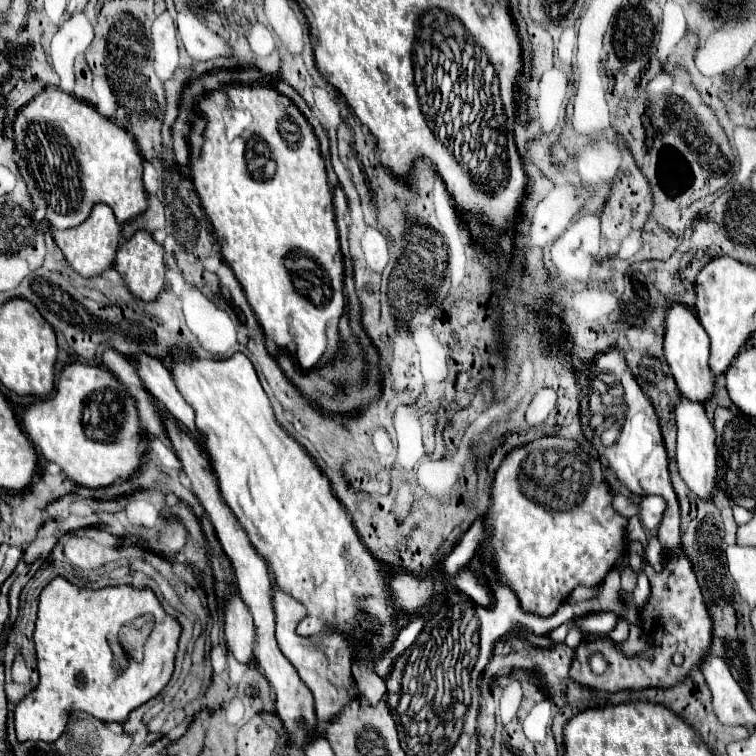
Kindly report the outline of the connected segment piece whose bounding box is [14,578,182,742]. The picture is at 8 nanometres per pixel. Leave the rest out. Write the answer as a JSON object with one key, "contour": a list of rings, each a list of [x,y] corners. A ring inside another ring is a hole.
{"contour":[[[56,578],[52,580],[52,584],[48,588],[56,588],[58,584],[58,590],[56,592],[62,592],[60,596],[46,596],[46,590],[44,590],[44,596],[40,594],[40,600],[68,600],[68,606],[76,606],[78,612],[72,616],[70,614],[70,608],[68,608],[68,632],[64,632],[64,644],[62,644],[62,634],[60,634],[60,648],[56,652],[56,646],[54,650],[46,648],[46,650],[38,650],[38,674],[40,674],[40,682],[34,690],[30,690],[16,706],[14,706],[14,728],[16,728],[16,738],[18,742],[26,742],[26,740],[42,740],[42,742],[56,742],[66,726],[66,720],[70,716],[70,712],[74,710],[82,710],[82,712],[88,712],[92,714],[94,718],[102,720],[102,722],[124,722],[128,718],[128,714],[132,710],[136,710],[138,706],[142,706],[144,702],[156,698],[160,694],[160,690],[170,682],[172,678],[172,672],[174,672],[174,656],[176,656],[176,650],[178,650],[178,636],[182,632],[180,624],[168,616],[164,612],[164,608],[160,606],[158,598],[154,596],[152,590],[144,588],[144,590],[136,590],[132,586],[108,586],[108,588],[102,588],[102,590],[86,590],[86,588],[68,588],[68,580],[66,578]],[[142,614],[152,614],[154,616],[154,628],[150,632],[150,638],[146,640],[146,646],[144,646],[144,660],[142,662],[130,662],[130,666],[116,674],[114,666],[112,666],[112,650],[108,646],[108,638],[106,636],[116,636],[120,626],[126,624],[126,618],[128,622],[142,616]]]}

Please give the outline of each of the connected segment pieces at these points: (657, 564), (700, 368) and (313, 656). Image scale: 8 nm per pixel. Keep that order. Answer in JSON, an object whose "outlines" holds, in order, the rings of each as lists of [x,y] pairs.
{"outlines":[[[[652,538],[652,540],[648,542],[646,558],[648,558],[648,564],[650,564],[656,572],[662,570],[662,566],[664,566],[664,550],[662,550],[662,546],[660,546],[660,542],[658,542],[656,538]]],[[[670,306],[666,314],[666,336],[664,336],[664,356],[672,370],[672,376],[678,384],[678,390],[684,398],[692,402],[706,402],[714,394],[714,374],[708,366],[710,356],[710,340],[704,332],[698,318],[686,306]]],[[[274,586],[272,590],[272,606],[276,614],[276,640],[282,650],[282,654],[292,662],[296,672],[300,674],[302,682],[310,688],[314,696],[314,708],[316,708],[316,718],[324,726],[328,724],[340,710],[350,702],[352,698],[348,696],[348,688],[352,684],[352,650],[342,638],[342,634],[328,630],[328,634],[316,634],[316,636],[298,636],[296,626],[298,622],[306,616],[306,608],[296,602],[290,594],[282,592],[280,588]]]]}

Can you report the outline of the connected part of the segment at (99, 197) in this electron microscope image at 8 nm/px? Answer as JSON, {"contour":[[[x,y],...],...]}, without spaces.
{"contour":[[[44,90],[18,112],[14,134],[20,174],[34,202],[46,206],[46,218],[54,228],[82,224],[98,202],[108,204],[120,224],[148,208],[142,184],[144,158],[134,136],[104,118],[94,106],[62,90]]]}

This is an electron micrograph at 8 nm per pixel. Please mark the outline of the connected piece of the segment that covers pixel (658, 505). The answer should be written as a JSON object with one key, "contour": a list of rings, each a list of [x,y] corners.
{"contour":[[[646,496],[640,506],[640,520],[646,528],[654,530],[662,522],[662,516],[666,512],[666,502],[660,496]]]}

